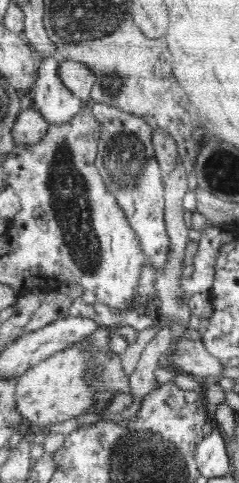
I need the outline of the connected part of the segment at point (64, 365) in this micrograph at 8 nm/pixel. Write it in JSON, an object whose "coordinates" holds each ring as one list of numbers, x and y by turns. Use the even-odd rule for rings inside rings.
{"coordinates":[[91,338,77,345,65,348,49,358,45,358,37,366,28,368,17,380,16,408,25,418,27,427,42,430,50,424,59,424,70,418,90,412,93,408,95,391,89,381,87,370,88,350]]}

